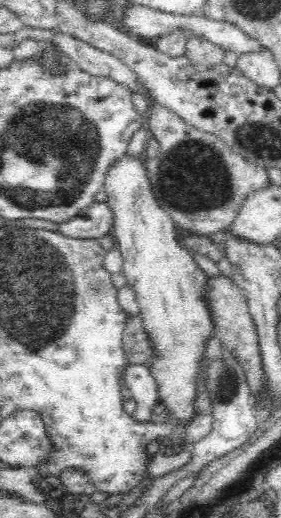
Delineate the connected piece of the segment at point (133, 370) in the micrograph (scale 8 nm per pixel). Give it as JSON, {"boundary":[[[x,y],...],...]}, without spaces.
{"boundary":[[[127,364],[124,381],[136,401],[136,408],[132,416],[137,421],[149,422],[152,408],[156,405],[156,389],[155,380],[151,378],[147,366],[143,364]]]}

